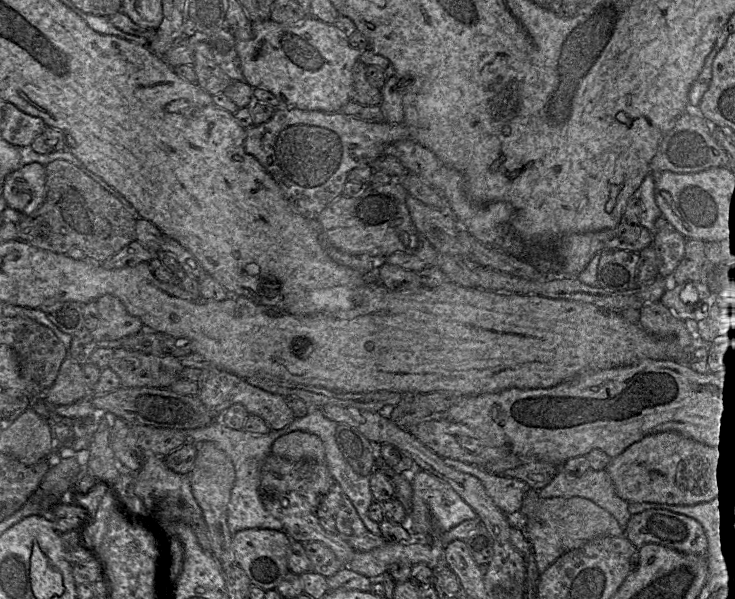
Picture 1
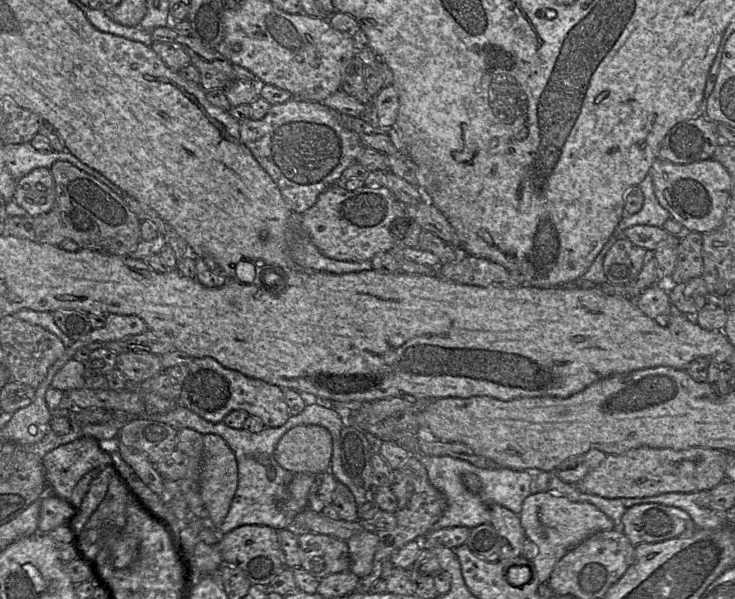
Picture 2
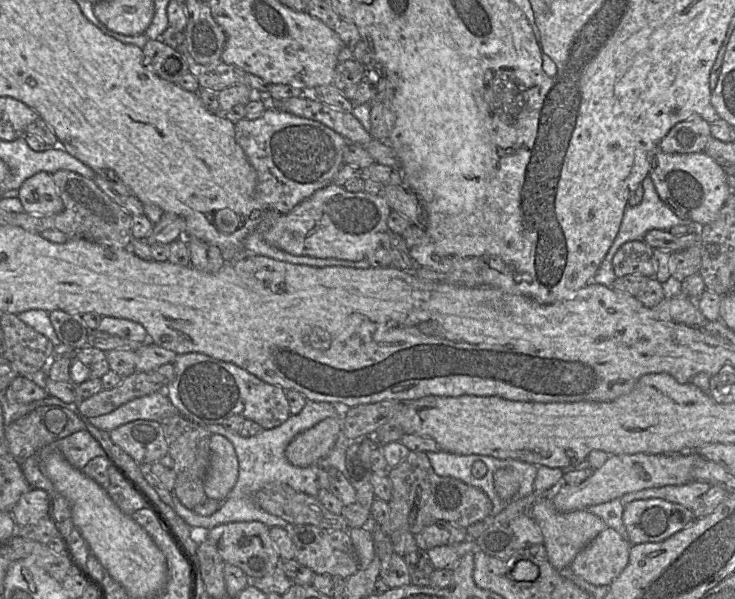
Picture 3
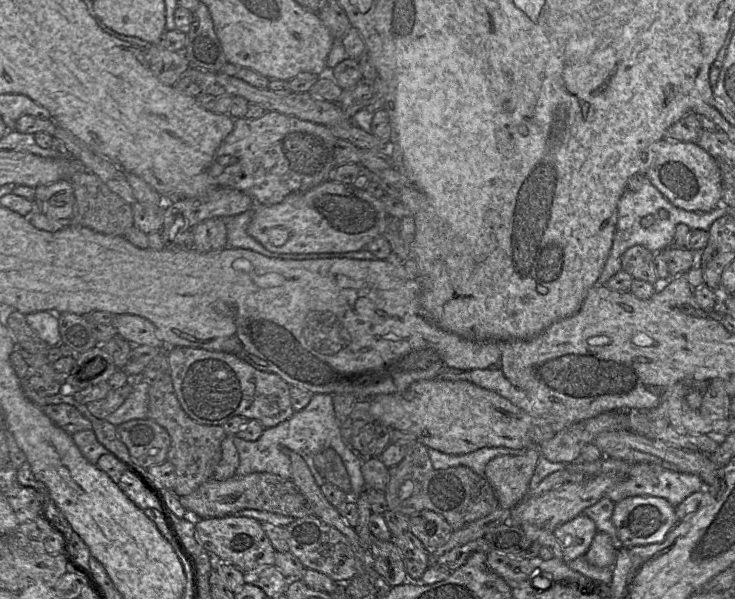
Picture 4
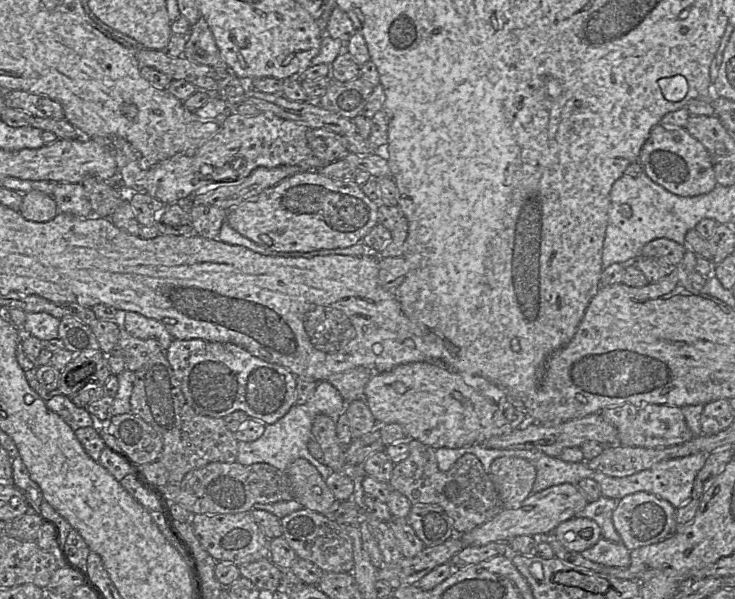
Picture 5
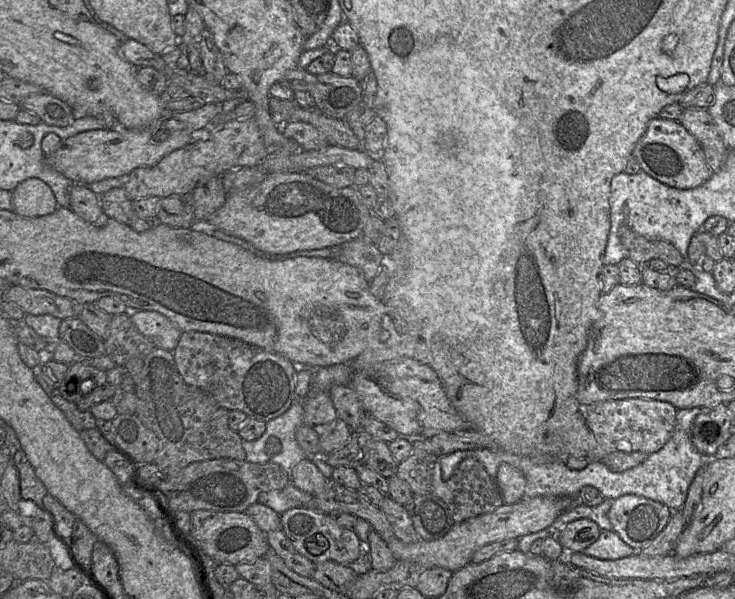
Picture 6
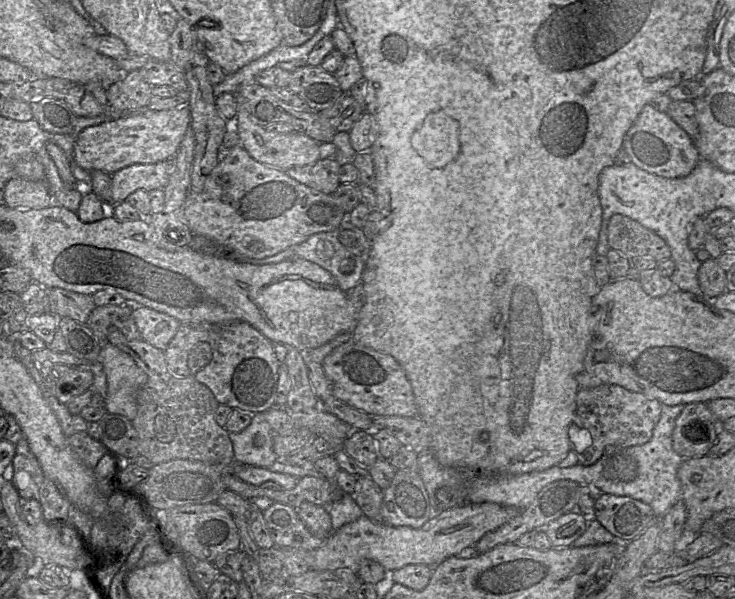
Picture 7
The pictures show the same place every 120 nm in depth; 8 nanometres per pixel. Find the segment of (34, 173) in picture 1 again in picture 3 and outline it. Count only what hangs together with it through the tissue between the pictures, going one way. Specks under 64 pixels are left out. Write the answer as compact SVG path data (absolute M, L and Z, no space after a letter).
M38 172L26 179L18 190L24 211L33 215L53 215L63 211L64 205L53 177Z

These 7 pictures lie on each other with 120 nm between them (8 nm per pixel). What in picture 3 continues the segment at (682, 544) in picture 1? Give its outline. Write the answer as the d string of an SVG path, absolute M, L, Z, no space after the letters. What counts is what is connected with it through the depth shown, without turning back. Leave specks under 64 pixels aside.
M657 498L627 503L622 513L631 545L661 542L684 529L693 519L691 510Z

